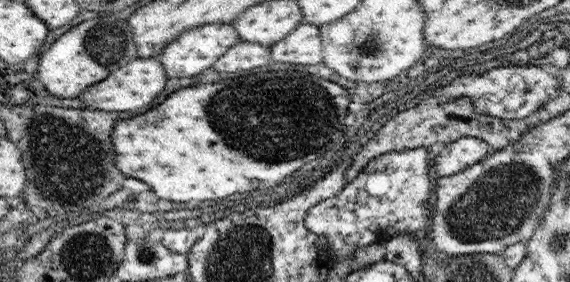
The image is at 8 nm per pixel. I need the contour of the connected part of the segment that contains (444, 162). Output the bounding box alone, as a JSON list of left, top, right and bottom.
[436,136,491,178]

